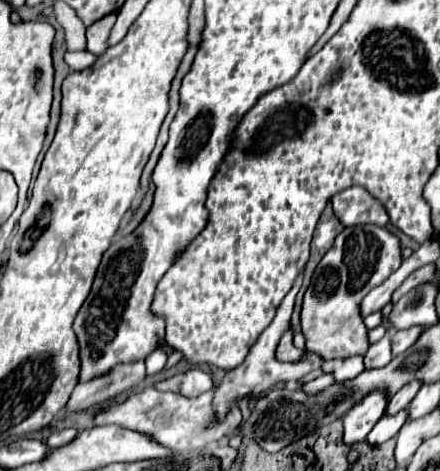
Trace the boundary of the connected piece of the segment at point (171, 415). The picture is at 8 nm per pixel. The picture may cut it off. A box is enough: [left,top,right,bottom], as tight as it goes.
[93,386,241,452]

